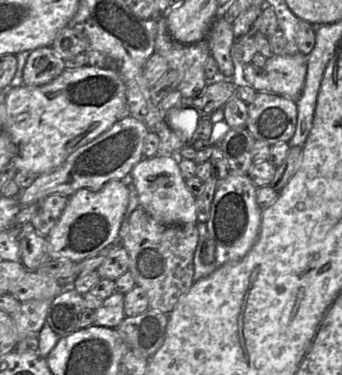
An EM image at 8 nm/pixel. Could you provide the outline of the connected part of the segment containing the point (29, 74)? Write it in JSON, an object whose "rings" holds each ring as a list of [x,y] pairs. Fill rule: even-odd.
{"rings":[[[48,46],[32,50],[23,69],[23,85],[42,86],[57,78],[65,69],[64,60]]]}

